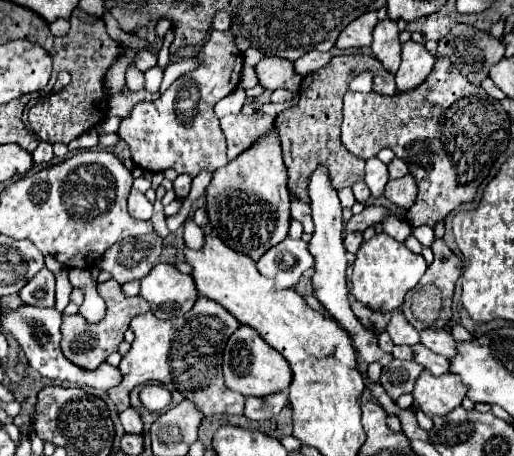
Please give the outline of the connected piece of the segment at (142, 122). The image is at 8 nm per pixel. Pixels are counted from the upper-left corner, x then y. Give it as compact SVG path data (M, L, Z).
M212 31L198 57L202 63L196 71L178 77L156 101L136 103L120 123L120 139L130 145L132 161L144 171L164 171L172 167L178 173L196 177L200 171L214 171L228 163L226 141L220 121L214 115L214 105L238 87L244 59L230 31Z

